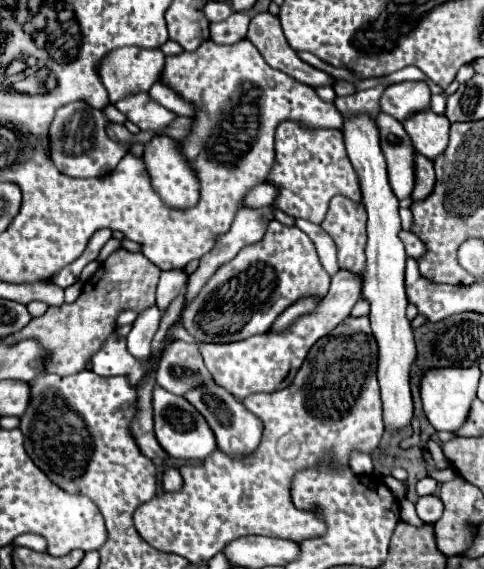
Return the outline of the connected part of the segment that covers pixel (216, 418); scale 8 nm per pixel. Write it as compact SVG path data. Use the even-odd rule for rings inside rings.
M204 383L204 385L188 391L184 395L184 399L190 401L196 407L196 411L200 411L204 415L204 419L210 425L210 429L214 431L218 449L226 451L228 455L232 455L232 457L244 457L244 455L248 455L248 453L254 451L256 443L260 443L260 439L262 439L262 423L260 423L260 419L256 419L242 405L242 401L236 401L236 397L230 395L224 387L220 387L216 383Z

